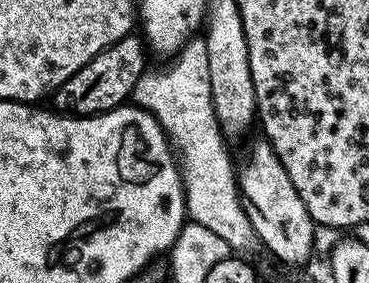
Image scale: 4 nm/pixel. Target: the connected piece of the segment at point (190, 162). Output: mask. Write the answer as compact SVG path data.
M195 37L189 39L188 42L178 50L177 55L173 56L173 58L171 58L167 63L170 64L168 64L167 67L160 68L159 71L152 72L153 70L151 70L149 73L143 73L140 77L140 81L136 81L136 85L132 89L129 102L135 107L142 107L146 111L150 111L152 113L152 117L156 117L156 121L164 129L166 138L170 140L170 146L176 152L178 166L182 172L182 187L186 190L186 214L189 222L195 223L196 225L204 225L204 227L210 230L210 232L216 233L221 240L228 243L231 252L246 253L242 251L259 250L260 244L258 242L258 235L252 229L252 221L248 221L248 213L246 212L246 208L242 202L242 197L238 189L236 163L233 163L233 161L230 160L230 151L228 149L230 147L228 146L227 139L223 137L221 133L221 127L217 123L216 109L213 108L211 82L208 77L208 45L206 44L205 38Z

